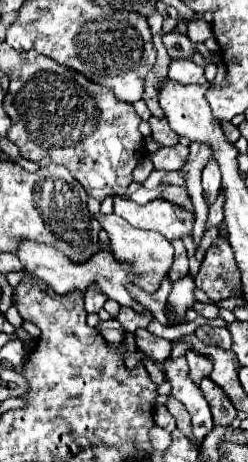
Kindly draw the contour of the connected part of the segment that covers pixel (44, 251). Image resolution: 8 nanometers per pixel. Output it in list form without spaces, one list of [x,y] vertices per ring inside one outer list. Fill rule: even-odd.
[[[22,242],[22,246],[18,246],[16,250],[16,256],[20,258],[22,262],[22,268],[38,278],[42,278],[56,294],[68,294],[72,290],[80,290],[80,292],[86,292],[86,288],[96,282],[100,286],[100,290],[116,300],[120,306],[128,306],[128,308],[134,308],[136,312],[146,312],[144,306],[140,306],[136,300],[132,300],[132,296],[128,294],[126,290],[126,284],[132,282],[128,278],[128,270],[130,266],[128,264],[120,264],[114,254],[110,252],[104,252],[104,250],[98,250],[96,254],[92,254],[86,262],[70,262],[70,258],[66,258],[60,250],[56,250],[54,246],[46,246],[46,244],[36,244],[36,242]]]

